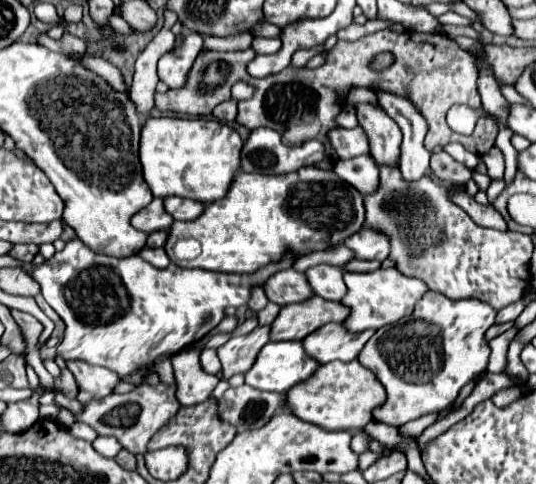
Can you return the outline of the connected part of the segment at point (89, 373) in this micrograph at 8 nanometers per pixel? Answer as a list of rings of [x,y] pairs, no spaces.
[[[69,361],[67,369],[75,375],[75,381],[79,387],[77,401],[81,401],[81,403],[87,403],[87,401],[97,399],[97,397],[111,395],[115,385],[121,381],[117,377],[117,373],[113,373],[105,367],[85,365],[83,361]]]

